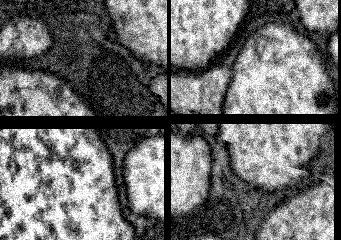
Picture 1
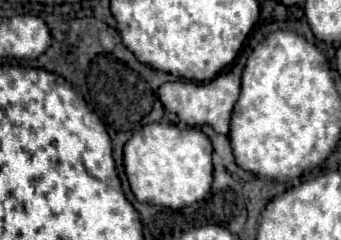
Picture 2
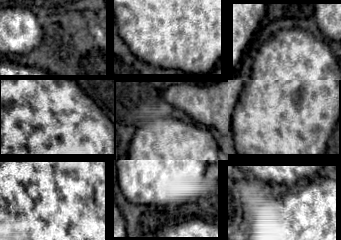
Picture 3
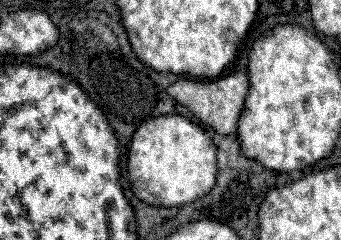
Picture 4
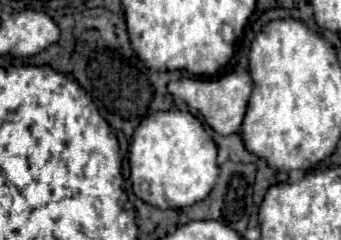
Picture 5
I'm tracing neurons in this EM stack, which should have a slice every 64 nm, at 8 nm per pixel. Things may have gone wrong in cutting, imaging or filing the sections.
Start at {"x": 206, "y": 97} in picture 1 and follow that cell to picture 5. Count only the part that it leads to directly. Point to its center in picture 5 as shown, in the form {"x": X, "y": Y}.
{"x": 221, "y": 102}

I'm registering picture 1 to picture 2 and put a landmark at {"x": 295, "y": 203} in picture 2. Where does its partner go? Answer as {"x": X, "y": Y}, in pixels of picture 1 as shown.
{"x": 295, "y": 208}

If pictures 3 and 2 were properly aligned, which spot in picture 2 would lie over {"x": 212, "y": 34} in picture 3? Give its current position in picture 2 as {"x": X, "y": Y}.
{"x": 218, "y": 45}

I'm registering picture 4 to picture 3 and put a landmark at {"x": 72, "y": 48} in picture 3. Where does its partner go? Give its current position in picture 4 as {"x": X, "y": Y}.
{"x": 84, "y": 52}

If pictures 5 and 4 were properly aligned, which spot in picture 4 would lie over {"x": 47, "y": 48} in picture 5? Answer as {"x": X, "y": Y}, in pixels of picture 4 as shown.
{"x": 46, "y": 46}

